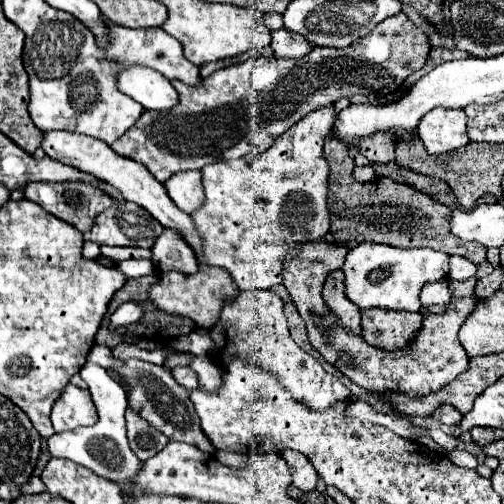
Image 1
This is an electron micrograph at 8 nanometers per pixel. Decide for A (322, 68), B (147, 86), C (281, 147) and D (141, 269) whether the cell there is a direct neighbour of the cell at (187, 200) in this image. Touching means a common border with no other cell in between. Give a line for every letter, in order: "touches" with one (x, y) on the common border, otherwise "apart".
A: touches (182, 170)
B: apart
C: touches (203, 191)
D: apart

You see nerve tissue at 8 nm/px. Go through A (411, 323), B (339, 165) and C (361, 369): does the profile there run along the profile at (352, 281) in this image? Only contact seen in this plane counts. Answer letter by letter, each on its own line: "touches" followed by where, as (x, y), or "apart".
A: touches (390, 309)
B: touches (400, 247)
C: touches (345, 259)

